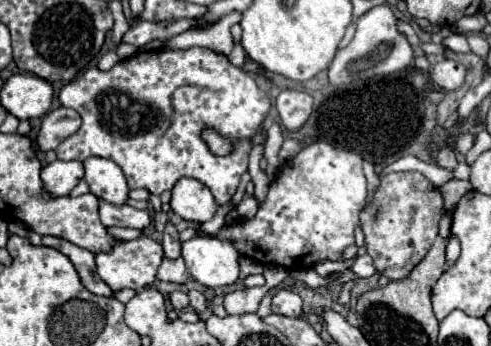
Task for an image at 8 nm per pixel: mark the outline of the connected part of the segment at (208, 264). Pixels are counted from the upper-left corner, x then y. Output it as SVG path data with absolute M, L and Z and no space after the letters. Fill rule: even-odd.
M195 236L183 242L187 272L207 288L235 284L239 280L237 258L235 246L217 236Z

